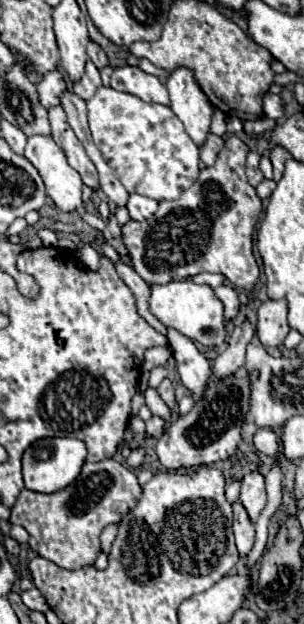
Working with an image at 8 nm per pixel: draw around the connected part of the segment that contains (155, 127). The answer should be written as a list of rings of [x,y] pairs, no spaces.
[[[100,86],[92,100],[88,100],[88,122],[94,144],[128,192],[136,192],[154,200],[176,200],[198,178],[198,146],[192,142],[192,138],[186,134],[184,126],[168,106],[148,104],[138,96]]]

